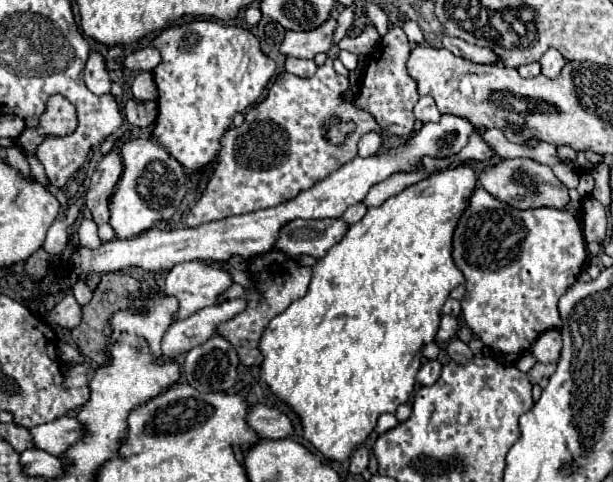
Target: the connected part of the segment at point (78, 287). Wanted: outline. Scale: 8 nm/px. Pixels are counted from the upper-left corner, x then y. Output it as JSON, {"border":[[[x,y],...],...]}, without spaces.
{"border":[[[79,279],[79,281],[73,285],[73,293],[75,293],[75,297],[77,297],[77,301],[79,301],[81,305],[89,303],[89,299],[91,299],[91,289],[89,289],[89,285],[87,285],[83,279]]]}

